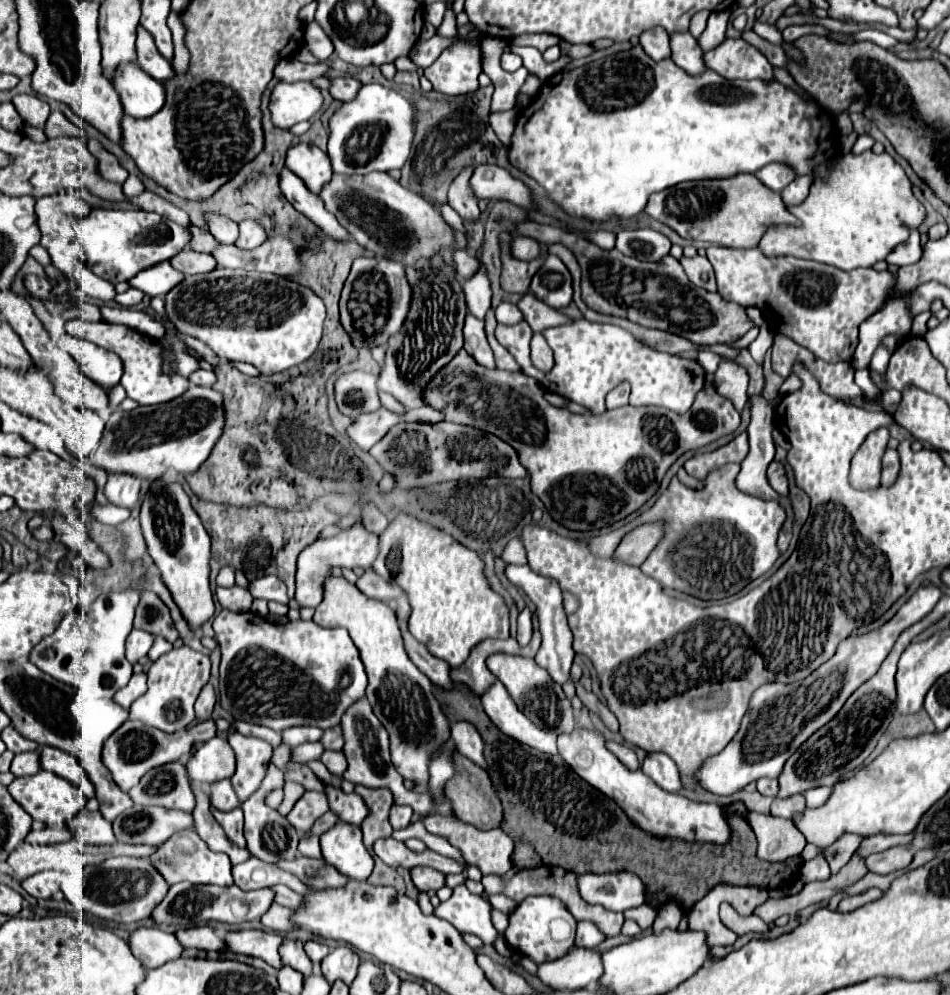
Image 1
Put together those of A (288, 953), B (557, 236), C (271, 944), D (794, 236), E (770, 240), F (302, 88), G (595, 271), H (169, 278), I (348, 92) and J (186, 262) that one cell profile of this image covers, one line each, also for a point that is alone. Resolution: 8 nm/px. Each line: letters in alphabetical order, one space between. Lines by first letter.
A
B G
C
D E
F
H
I
J

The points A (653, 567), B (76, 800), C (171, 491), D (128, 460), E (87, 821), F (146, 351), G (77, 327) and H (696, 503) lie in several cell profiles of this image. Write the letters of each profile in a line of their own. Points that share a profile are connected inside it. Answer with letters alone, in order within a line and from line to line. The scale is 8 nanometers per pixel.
A H
B
C
D
E
F G

